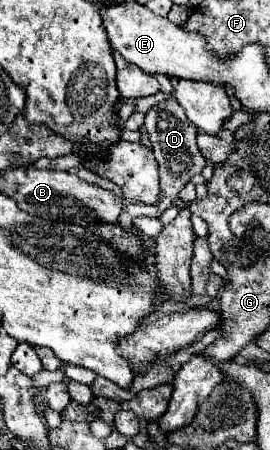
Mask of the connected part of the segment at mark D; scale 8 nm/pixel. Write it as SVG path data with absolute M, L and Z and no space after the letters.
M169 99L165 103L159 103L157 107L153 107L147 115L145 115L145 129L149 133L149 139L151 139L151 149L153 149L153 155L159 163L159 175L161 175L161 193L163 197L159 199L159 203L155 205L145 205L145 203L129 203L125 199L125 211L131 215L131 217L139 217L139 215L145 215L145 217L161 217L161 213L169 207L173 207L173 201L177 199L179 191L189 183L189 179L193 175L199 175L201 169L205 167L205 159L195 143L195 137L197 137L197 129L195 125L191 125L191 121L187 121L187 115L183 111L183 107L175 101L175 99Z

